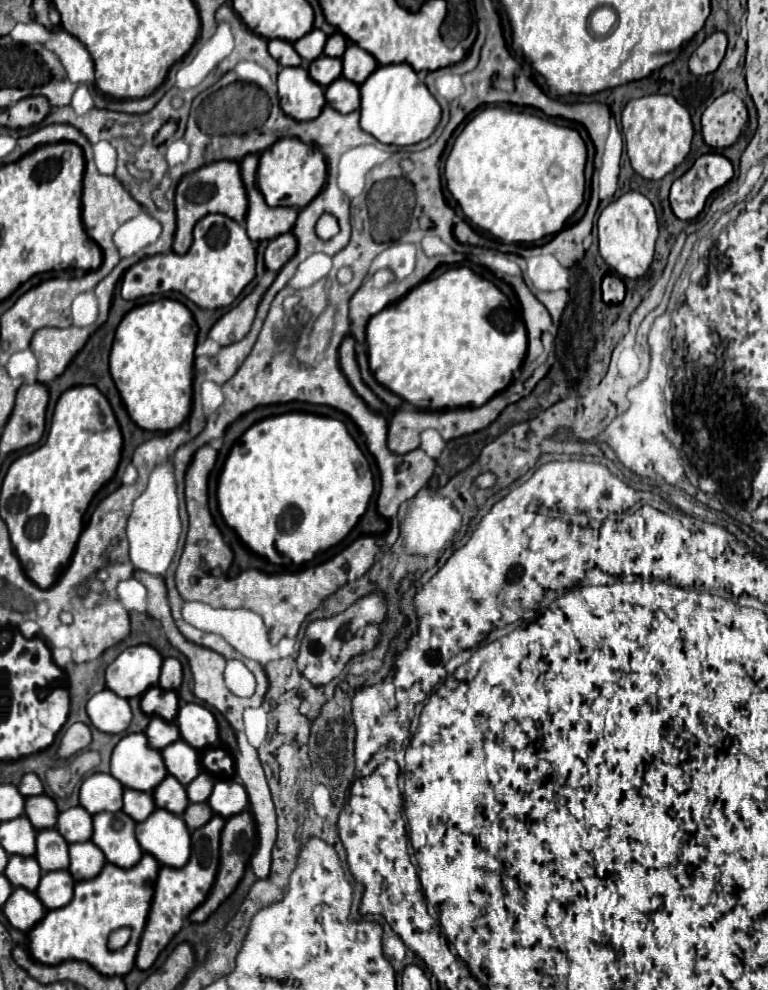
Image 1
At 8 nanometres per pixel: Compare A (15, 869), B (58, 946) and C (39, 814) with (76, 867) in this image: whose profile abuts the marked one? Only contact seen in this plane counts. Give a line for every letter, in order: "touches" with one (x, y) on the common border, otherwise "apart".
A: apart
B: touches (93, 877)
C: apart

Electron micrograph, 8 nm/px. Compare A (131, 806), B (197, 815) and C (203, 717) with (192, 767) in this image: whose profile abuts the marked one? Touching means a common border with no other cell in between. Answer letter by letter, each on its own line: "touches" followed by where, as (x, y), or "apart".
A: apart
B: apart
C: touches (189, 745)

